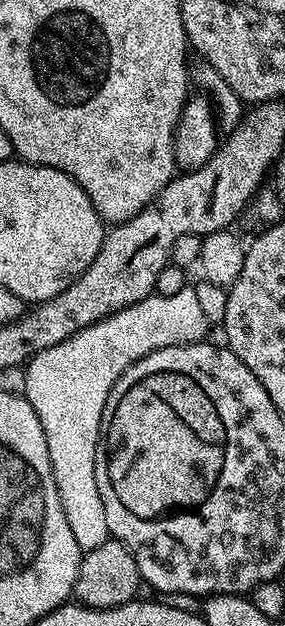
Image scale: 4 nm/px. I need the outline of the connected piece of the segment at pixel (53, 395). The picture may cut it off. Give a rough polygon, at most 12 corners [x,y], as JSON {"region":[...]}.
{"region":[[197,291],[141,299],[26,362],[80,550],[105,527],[95,474],[116,379],[202,342]]}

